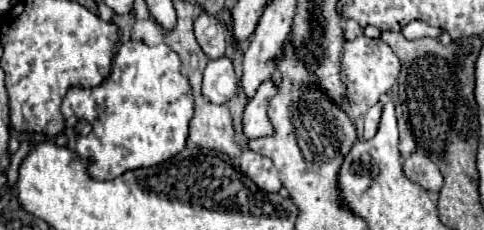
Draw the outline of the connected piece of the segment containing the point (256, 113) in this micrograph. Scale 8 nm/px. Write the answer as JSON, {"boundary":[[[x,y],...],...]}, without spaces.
{"boundary":[[[267,80],[259,86],[257,94],[247,102],[243,110],[243,134],[247,138],[261,138],[273,132],[271,122],[267,118],[267,104],[275,92],[277,92],[275,82]]]}

